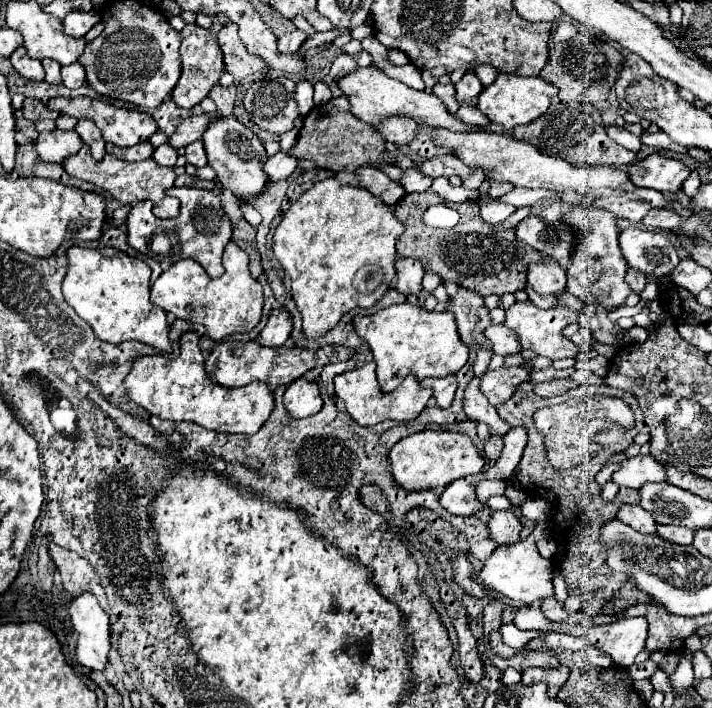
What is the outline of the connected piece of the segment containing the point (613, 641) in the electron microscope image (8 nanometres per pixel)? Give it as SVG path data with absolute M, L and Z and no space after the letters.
M627 618L611 624L595 626L591 624L583 636L597 646L599 650L607 652L615 662L623 666L631 666L635 656L645 650L647 638L647 620L645 618Z

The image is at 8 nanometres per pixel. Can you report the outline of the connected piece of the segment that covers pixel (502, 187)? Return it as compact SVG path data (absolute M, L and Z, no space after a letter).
M491 182L491 188L489 188L489 198L501 198L503 194L507 194L509 190L513 190L513 186L509 182Z

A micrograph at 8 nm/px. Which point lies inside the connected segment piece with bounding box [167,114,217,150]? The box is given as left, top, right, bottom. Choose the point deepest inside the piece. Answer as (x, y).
(192, 129)

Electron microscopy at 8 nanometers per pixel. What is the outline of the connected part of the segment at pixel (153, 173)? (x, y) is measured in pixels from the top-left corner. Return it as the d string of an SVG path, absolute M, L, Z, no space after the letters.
M83 144L81 150L77 154L73 154L71 158L65 158L63 168L67 170L69 176L91 182L91 184L107 190L121 204L137 204L141 200L159 202L161 198L165 198L165 190L169 190L175 184L175 178L177 178L173 168L159 166L151 158L141 160L141 162L125 162L125 160L115 158L113 154L105 154L105 158L101 162L97 162L97 160L91 158L91 152L89 152L87 144Z

